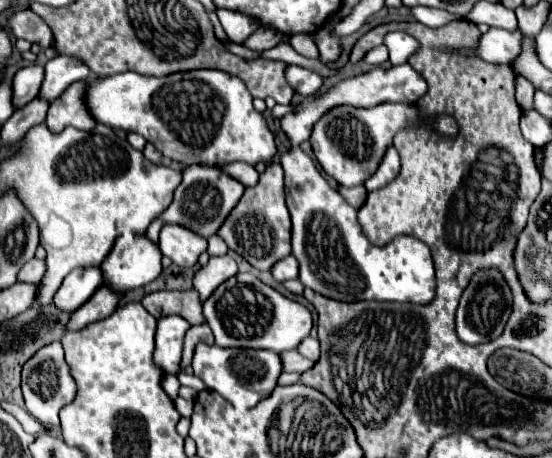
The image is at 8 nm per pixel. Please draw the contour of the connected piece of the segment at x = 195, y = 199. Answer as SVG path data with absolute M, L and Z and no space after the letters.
M188 166L184 170L184 178L180 182L180 186L176 188L174 194L174 202L168 206L168 210L164 214L160 214L146 230L146 238L150 242L158 240L158 232L162 228L164 222L176 222L182 224L186 228L190 228L192 232L208 238L212 234L216 234L216 230L222 226L224 218L230 214L230 210L238 204L238 200L244 194L244 184L236 182L236 178L224 174L220 168L210 168L210 166Z

